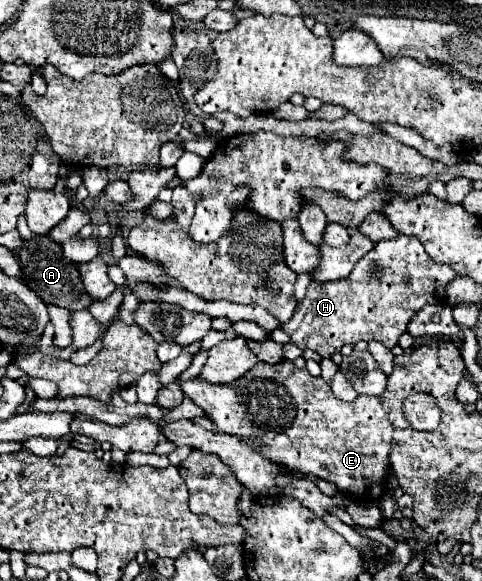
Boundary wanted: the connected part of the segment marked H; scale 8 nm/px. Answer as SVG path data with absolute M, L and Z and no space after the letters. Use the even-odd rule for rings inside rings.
M415 236L383 240L355 264L347 278L337 282L311 280L305 300L297 304L295 316L283 324L283 330L291 336L291 344L301 350L309 348L323 358L331 358L341 346L359 340L377 340L393 348L419 308L447 302L445 288L455 278L457 274L449 266L431 260ZM405 276L409 276L409 282L405 282Z

